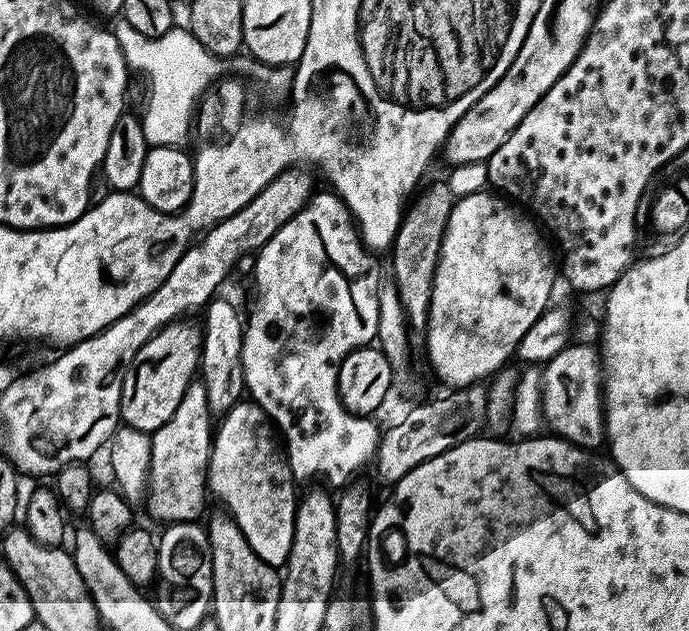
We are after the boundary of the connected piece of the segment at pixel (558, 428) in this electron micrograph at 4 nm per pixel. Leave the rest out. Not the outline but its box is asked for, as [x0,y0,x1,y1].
[540,342,606,450]

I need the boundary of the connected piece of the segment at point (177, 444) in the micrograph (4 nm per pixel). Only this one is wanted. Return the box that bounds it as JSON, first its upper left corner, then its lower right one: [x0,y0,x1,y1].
[146,382,214,525]

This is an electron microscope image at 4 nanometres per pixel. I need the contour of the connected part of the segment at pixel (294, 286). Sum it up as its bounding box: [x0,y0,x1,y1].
[242,192,382,490]

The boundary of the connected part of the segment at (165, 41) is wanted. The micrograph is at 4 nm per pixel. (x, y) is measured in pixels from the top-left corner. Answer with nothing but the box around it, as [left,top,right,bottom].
[114,18,221,148]

